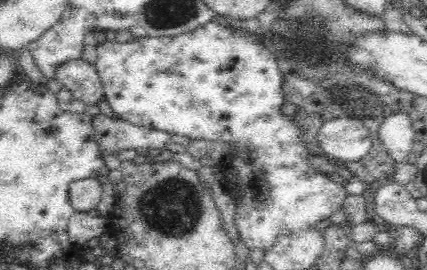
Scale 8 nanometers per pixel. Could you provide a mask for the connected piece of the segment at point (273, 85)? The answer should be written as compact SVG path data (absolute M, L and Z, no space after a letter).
M210 21L195 31L173 37L133 38L121 44L106 40L96 46L96 53L94 65L104 98L115 118L193 140L237 144L239 148L233 148L233 156L249 158L235 166L241 174L237 184L225 184L233 198L243 198L243 206L239 206L235 214L235 226L249 248L261 248L266 252L277 242L279 234L297 234L299 230L311 229L343 206L347 195L344 186L309 166L307 160L311 153L301 139L300 128L293 124L291 117L279 114L283 106L283 76L274 54L255 34Z

